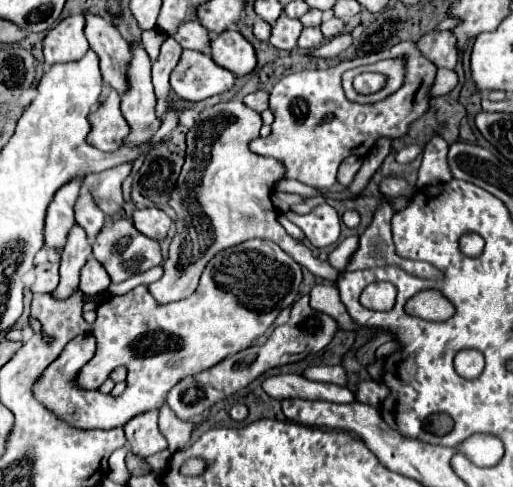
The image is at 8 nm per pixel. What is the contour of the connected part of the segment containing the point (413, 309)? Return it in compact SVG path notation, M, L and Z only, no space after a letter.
M424 289L406 303L406 311L426 321L441 322L451 318L455 308L436 289Z

